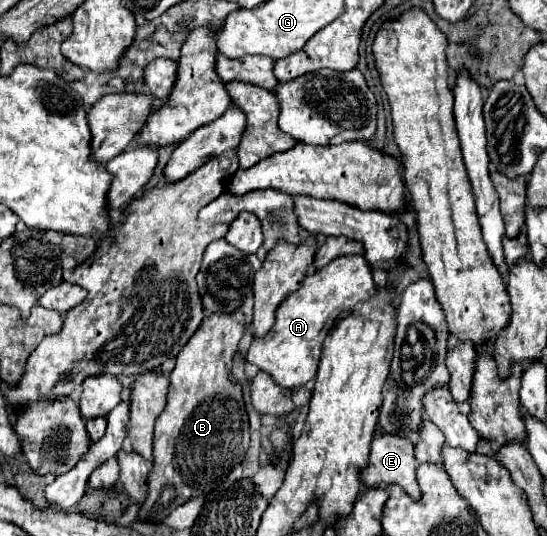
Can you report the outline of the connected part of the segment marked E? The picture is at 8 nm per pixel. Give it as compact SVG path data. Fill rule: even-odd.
M380 433L374 435L370 463L362 471L362 483L366 487L386 487L398 483L412 499L420 499L416 467L414 443L410 439Z

